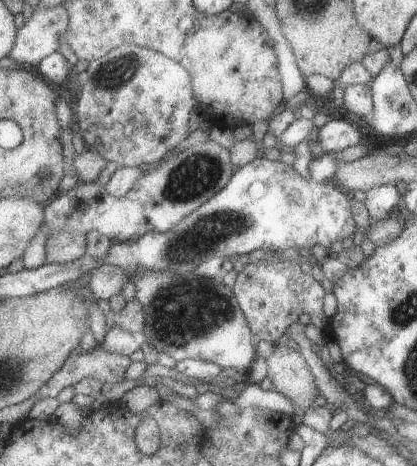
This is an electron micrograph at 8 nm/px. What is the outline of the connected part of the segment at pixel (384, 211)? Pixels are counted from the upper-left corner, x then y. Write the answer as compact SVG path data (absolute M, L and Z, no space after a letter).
M381 184L366 191L365 205L373 221L383 221L398 213L400 194L396 184Z

